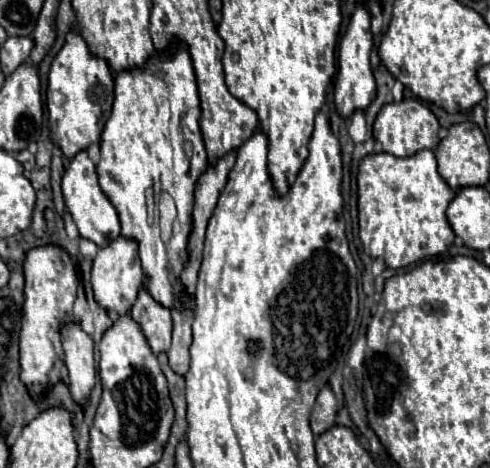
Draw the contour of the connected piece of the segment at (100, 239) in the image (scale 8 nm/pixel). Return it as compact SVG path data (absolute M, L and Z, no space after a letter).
M78 152L62 178L62 190L64 190L64 202L66 202L66 210L70 212L78 232L82 238L92 240L96 246L106 246L108 242L112 242L112 238L120 236L120 220L118 220L118 212L116 208L108 202L106 194L100 190L98 186L98 176L94 170L92 160L88 158L86 152Z

